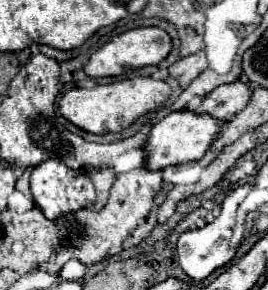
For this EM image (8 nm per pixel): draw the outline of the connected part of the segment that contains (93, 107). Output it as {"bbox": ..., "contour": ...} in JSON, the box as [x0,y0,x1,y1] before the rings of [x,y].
{"bbox":[59,75,171,133],"contour":[[[137,75],[133,79],[121,79],[105,85],[95,85],[89,89],[71,89],[59,101],[61,115],[89,133],[115,133],[127,129],[139,115],[147,113],[149,109],[159,107],[171,95],[171,87],[165,81]]]}

